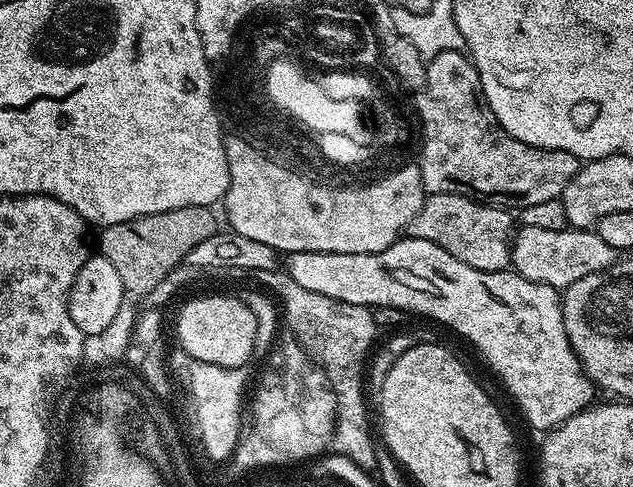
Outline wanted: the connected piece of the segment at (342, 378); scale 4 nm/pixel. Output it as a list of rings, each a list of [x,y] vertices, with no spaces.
[[[280,268],[255,271],[254,278],[277,298],[281,309],[290,316],[290,322],[304,346],[330,370],[339,399],[337,422],[329,449],[350,458],[361,469],[375,471],[378,458],[364,398],[366,363],[370,346],[378,333],[372,310],[367,306],[346,304],[345,301],[332,300],[321,293],[307,291],[306,288],[299,287],[286,270]]]

